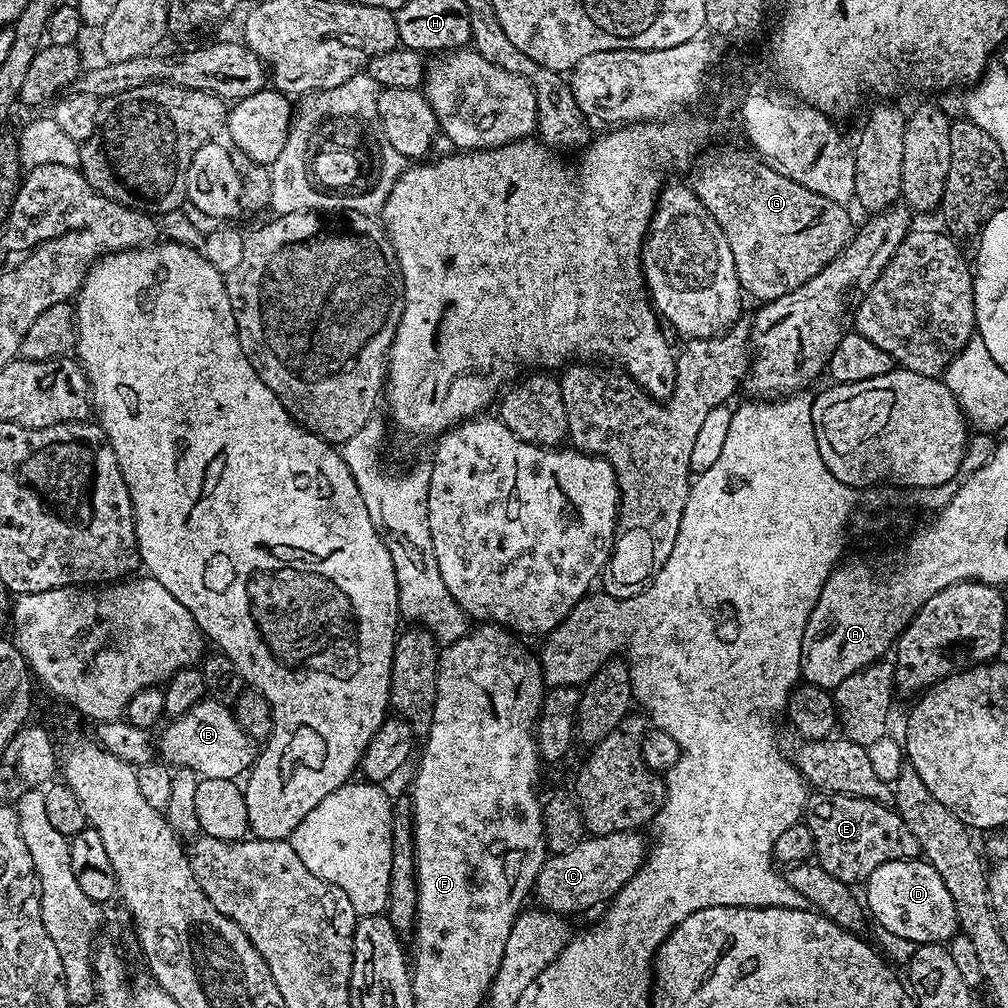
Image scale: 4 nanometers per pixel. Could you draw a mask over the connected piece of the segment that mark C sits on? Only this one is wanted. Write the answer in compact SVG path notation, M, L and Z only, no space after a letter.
M639 831L619 832L618 834L602 834L601 836L589 835L587 838L580 840L578 846L574 846L565 852L557 852L549 855L540 868L540 873L536 876L534 885L534 896L537 896L539 907L550 911L558 912L561 916L571 917L571 912L584 912L587 908L592 908L595 904L603 905L611 901L612 897L617 896L634 878L634 874L644 863L646 855L646 843L640 837Z

